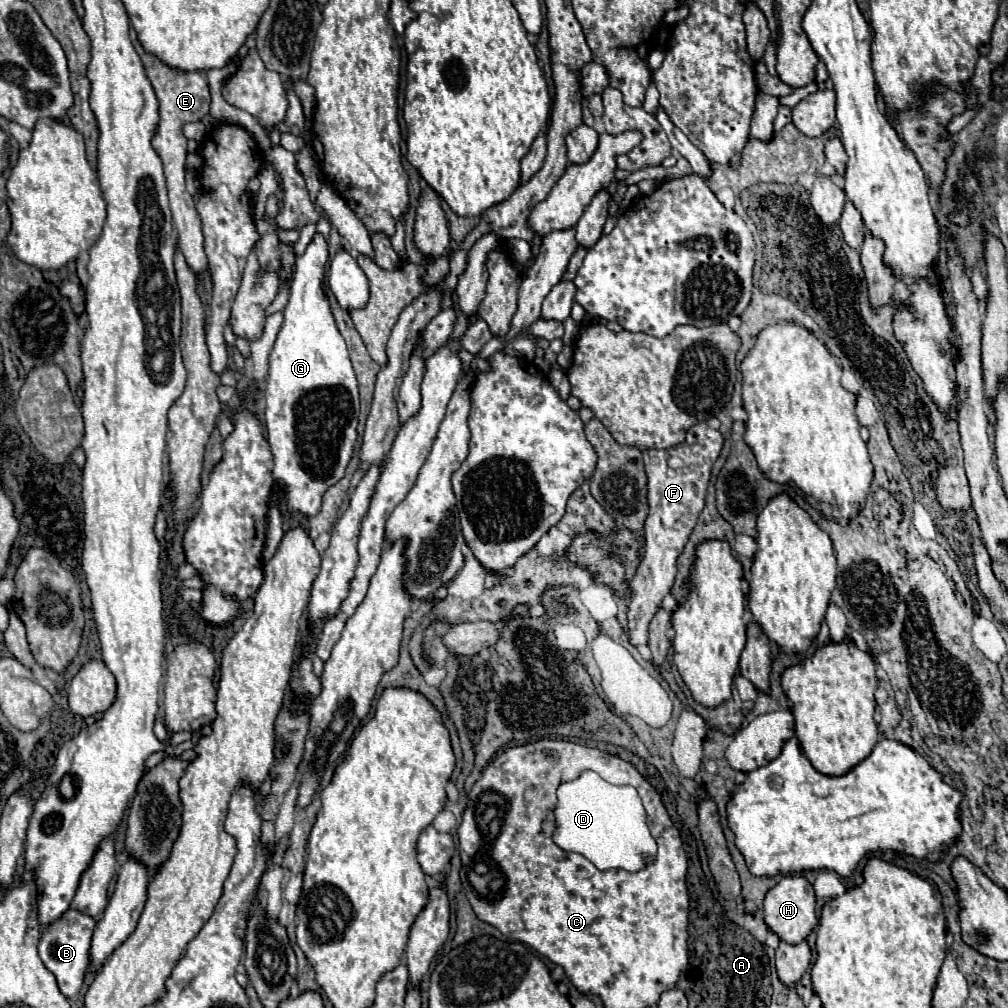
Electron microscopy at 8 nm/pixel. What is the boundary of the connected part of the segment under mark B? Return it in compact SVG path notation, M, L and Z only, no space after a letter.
M70 908L68 912L64 912L64 916L60 916L60 920L56 920L56 924L52 924L52 928L48 928L48 932L42 932L42 962L44 966L56 976L58 980L58 988L66 998L72 998L80 992L84 978L88 974L90 968L90 940L96 928L96 918L88 916L86 912L74 910Z

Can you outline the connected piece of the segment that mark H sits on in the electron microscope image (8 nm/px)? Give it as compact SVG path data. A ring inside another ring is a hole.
M800 874L782 876L782 880L766 892L766 898L764 898L764 920L766 920L768 928L774 934L780 936L780 940L784 940L788 944L802 942L812 932L812 928L818 924L818 918L816 918L816 896L814 896L812 884Z

